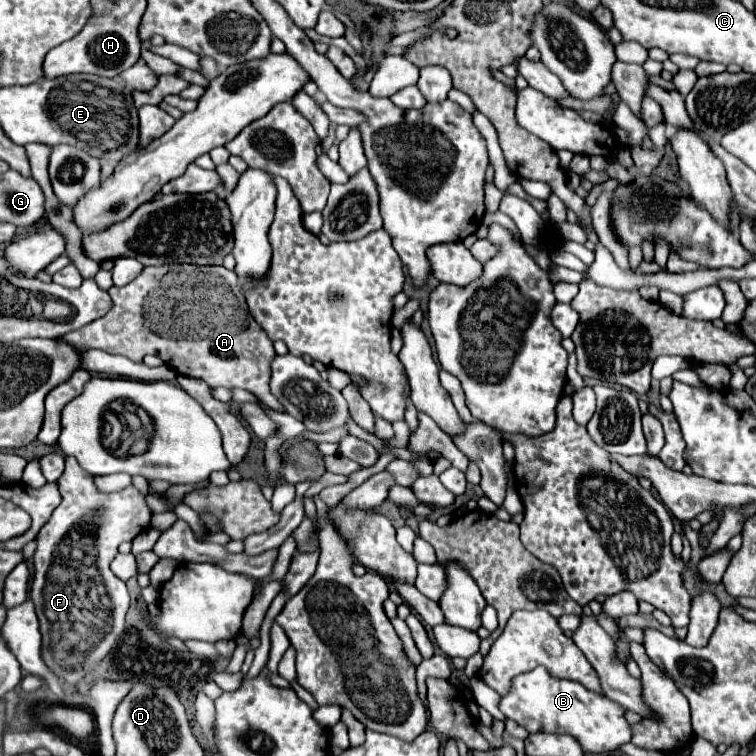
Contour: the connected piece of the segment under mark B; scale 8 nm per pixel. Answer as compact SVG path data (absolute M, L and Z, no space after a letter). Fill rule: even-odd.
M543 667L515 677L511 691L501 697L499 707L509 719L517 721L529 733L545 731L573 735L585 753L617 751L621 745L631 741L631 725L623 717L625 709L621 705L609 697L591 693L575 681L555 679Z

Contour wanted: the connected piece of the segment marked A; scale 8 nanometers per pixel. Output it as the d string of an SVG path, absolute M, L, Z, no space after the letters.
M173 265L173 275L167 273L171 273L167 267L145 267L135 281L117 291L109 291L113 309L105 317L67 333L65 341L81 349L101 349L111 355L125 355L131 361L143 361L145 355L157 355L181 375L203 379L211 387L239 387L251 391L269 407L283 411L267 387L271 377L271 359L275 357L273 343L249 315L235 271L225 267L201 269L195 265Z

